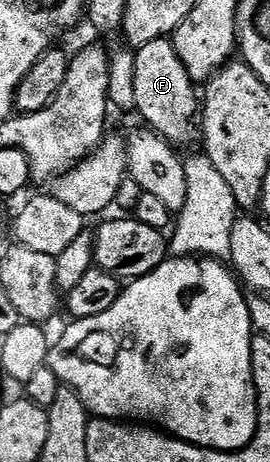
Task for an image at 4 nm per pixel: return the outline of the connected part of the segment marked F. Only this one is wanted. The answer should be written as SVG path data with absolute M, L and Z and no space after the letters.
M169 37L157 38L137 47L136 60L136 100L134 110L143 118L145 125L154 133L162 135L167 142L179 144L190 134L190 121L200 110L200 94L196 83L188 72Z

